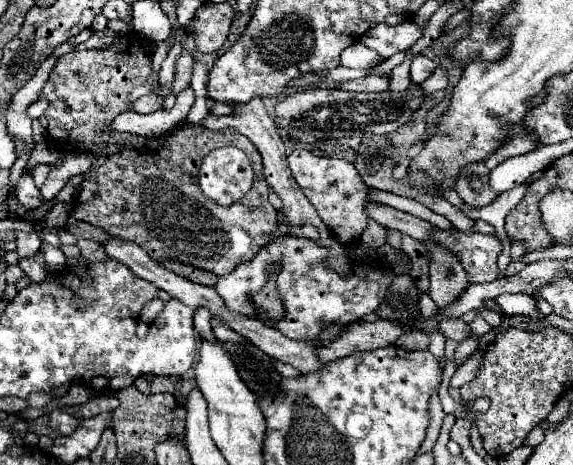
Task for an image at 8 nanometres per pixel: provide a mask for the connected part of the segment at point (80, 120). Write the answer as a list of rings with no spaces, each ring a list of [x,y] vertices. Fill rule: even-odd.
[[[138,34],[120,36],[102,50],[60,56],[56,68],[50,72],[42,88],[42,98],[48,100],[44,116],[50,144],[60,152],[74,152],[92,160],[92,168],[84,172],[84,180],[80,182],[74,218],[136,242],[156,262],[178,260],[224,276],[236,264],[252,260],[262,244],[270,242],[268,236],[278,226],[274,206],[268,200],[272,188],[264,180],[260,152],[246,136],[232,128],[216,132],[188,124],[160,138],[108,130],[118,114],[132,110],[130,92],[142,86],[150,74],[152,54],[146,38]],[[220,146],[244,150],[254,166],[252,192],[228,208],[208,200],[196,184],[200,160]]]

